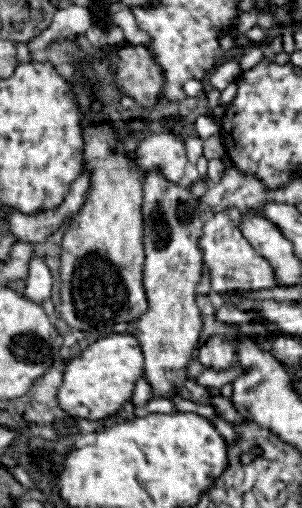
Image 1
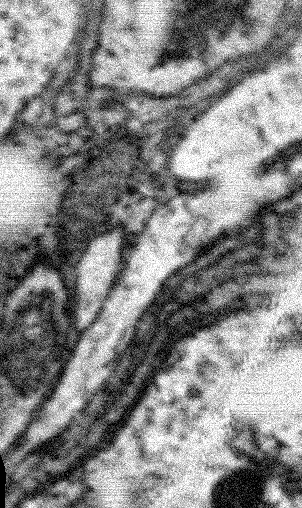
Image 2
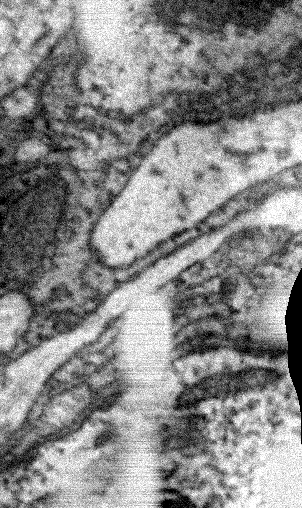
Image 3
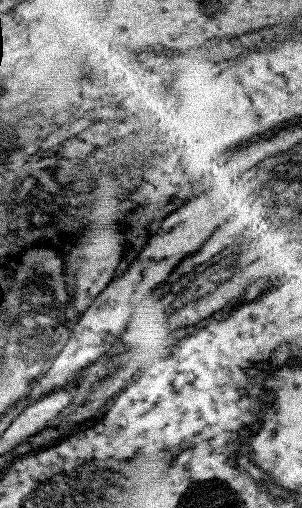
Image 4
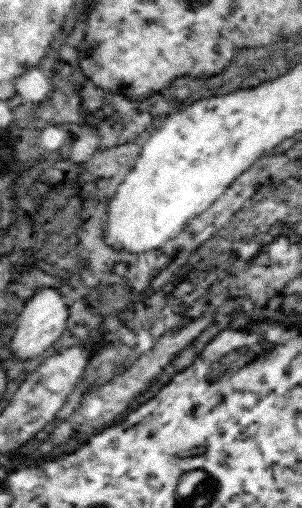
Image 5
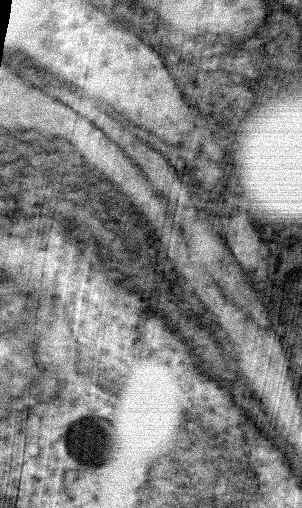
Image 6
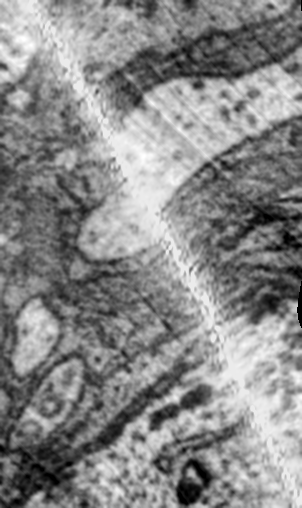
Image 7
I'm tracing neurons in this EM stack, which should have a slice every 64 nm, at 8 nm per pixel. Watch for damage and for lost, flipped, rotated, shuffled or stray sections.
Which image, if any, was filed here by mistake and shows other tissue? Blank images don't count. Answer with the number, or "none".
1

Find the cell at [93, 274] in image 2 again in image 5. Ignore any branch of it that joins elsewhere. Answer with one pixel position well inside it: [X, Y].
[43, 318]

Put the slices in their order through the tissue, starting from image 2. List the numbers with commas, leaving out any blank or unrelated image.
2, 4, 6, 3, 5, 7

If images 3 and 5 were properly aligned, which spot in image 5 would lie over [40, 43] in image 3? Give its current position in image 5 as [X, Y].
[49, 20]

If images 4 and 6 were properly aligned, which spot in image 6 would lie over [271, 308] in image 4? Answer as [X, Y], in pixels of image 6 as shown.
[62, 243]

